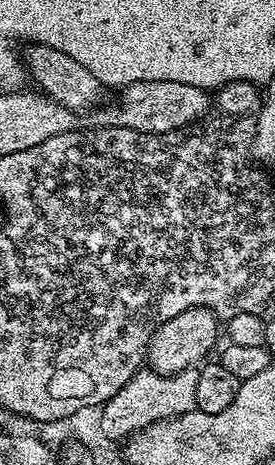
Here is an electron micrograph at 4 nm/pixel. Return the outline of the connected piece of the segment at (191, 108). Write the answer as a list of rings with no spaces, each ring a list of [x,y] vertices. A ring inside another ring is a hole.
[[[139,81],[120,92],[121,103],[113,103],[88,112],[88,126],[122,127],[148,135],[166,135],[183,131],[202,120],[211,110],[211,95],[204,87],[183,85],[183,81]]]

